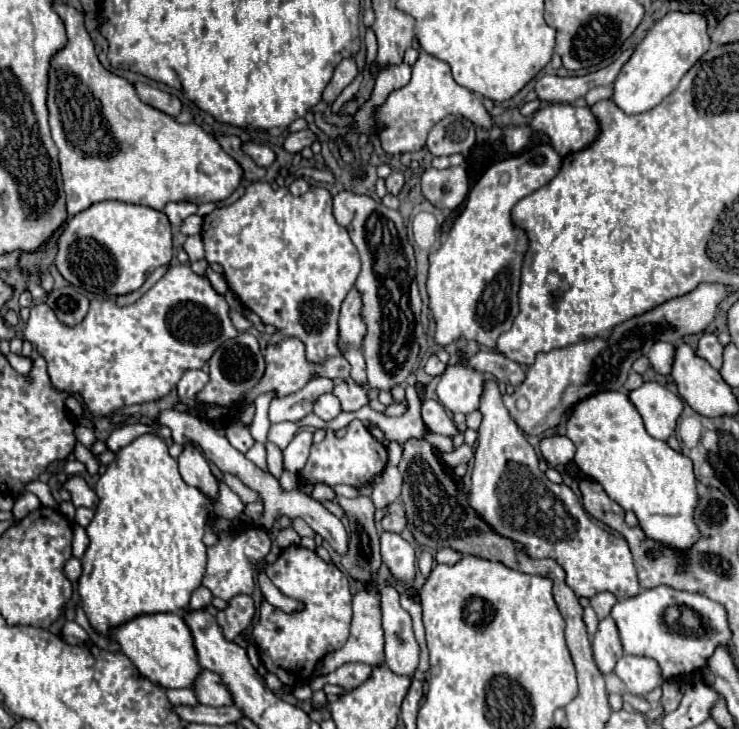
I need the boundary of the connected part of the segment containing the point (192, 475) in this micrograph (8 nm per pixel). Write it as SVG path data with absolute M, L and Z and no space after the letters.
M194 445L184 447L182 455L178 457L178 465L180 465L180 475L188 485L200 489L210 501L216 501L220 493L218 479L214 477L204 455Z

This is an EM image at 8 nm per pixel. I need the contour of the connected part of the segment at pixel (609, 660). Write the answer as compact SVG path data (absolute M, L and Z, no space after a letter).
M606 617L598 623L598 631L594 635L592 649L594 649L594 661L596 661L598 669L604 675L612 673L616 661L624 655L620 635L618 635L618 629L616 629L616 623L612 617Z

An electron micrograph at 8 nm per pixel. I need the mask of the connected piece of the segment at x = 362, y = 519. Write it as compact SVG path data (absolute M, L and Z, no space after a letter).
M358 495L354 499L334 497L334 501L344 509L350 533L350 551L348 557L342 559L344 569L350 577L360 583L370 583L372 575L378 571L380 559L380 543L374 525L374 505L370 497Z

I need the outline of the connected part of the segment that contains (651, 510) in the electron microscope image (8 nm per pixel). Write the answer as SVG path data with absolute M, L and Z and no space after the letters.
M600 391L592 397L586 397L578 401L574 407L570 407L564 413L564 425L568 439L576 445L576 457L574 463L582 469L582 473L594 481L598 481L604 491L626 511L634 511L640 527L644 533L668 547L676 547L686 551L698 537L698 529L692 521L694 507L698 501L696 493L696 477L692 473L692 461L680 453L674 451L666 441L654 439L644 429L642 417L632 409L632 403L628 401L626 393L620 391Z

